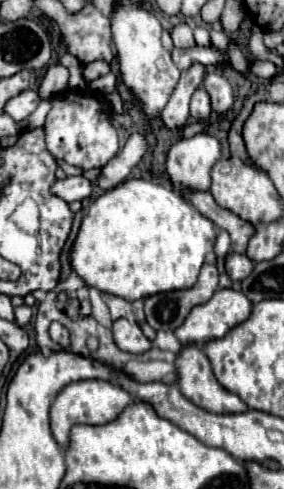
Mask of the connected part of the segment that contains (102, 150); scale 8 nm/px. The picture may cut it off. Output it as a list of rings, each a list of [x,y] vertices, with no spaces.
[[[71,90],[61,96],[55,96],[51,100],[51,110],[47,114],[45,134],[47,134],[47,150],[55,158],[81,170],[105,166],[119,150],[117,130],[111,124],[111,112],[107,110],[105,102],[93,94],[81,94]]]

